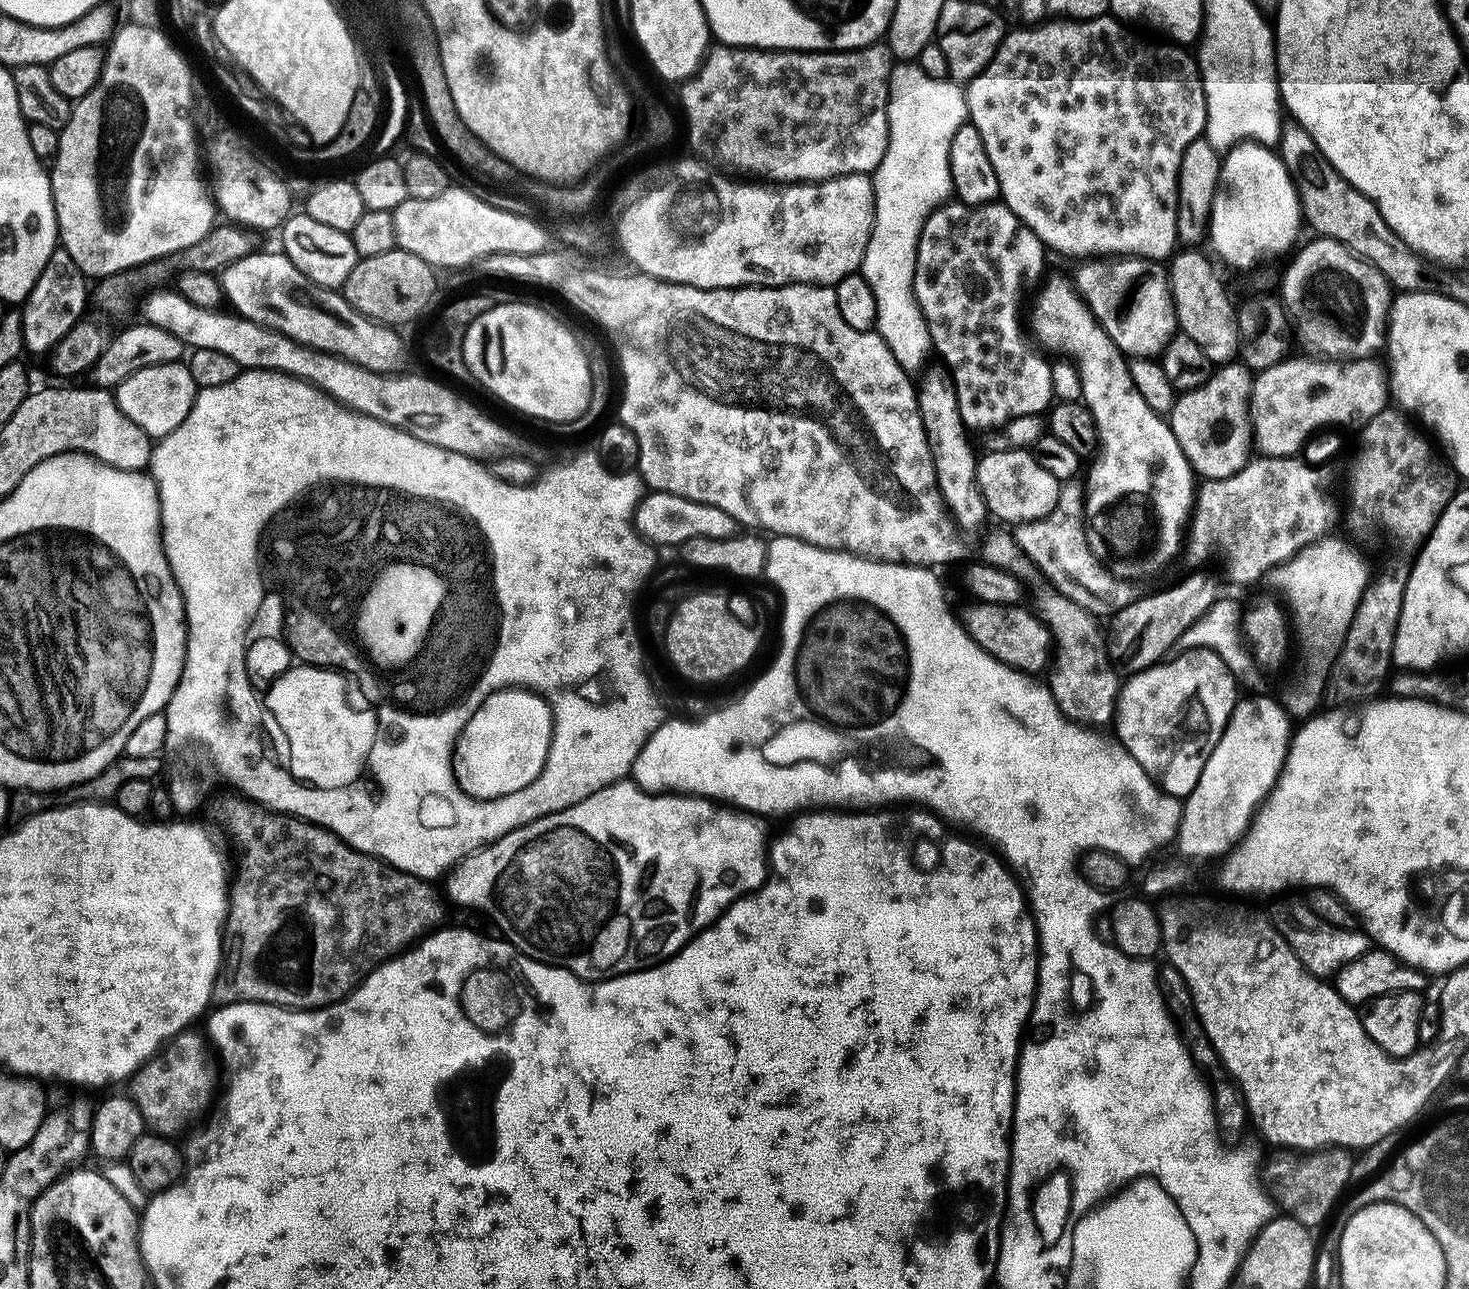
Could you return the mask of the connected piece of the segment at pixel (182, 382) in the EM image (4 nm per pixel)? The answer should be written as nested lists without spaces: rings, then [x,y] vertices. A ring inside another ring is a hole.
[[[177,362],[139,368],[130,378],[116,385],[114,395],[122,414],[130,418],[150,437],[163,438],[183,422],[186,414],[190,414],[192,404],[196,401],[197,386],[194,378],[190,378],[187,363]]]

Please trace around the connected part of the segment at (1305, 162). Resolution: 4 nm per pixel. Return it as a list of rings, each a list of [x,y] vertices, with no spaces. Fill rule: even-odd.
[[[1288,122],[1280,129],[1280,139],[1278,141],[1278,155],[1286,166],[1286,170],[1292,176],[1292,185],[1300,196],[1300,210],[1303,219],[1313,228],[1317,237],[1325,240],[1337,240],[1339,244],[1344,244],[1351,252],[1361,256],[1363,260],[1368,260],[1388,279],[1397,293],[1423,292],[1424,267],[1426,261],[1423,256],[1406,246],[1394,230],[1382,218],[1378,206],[1364,192],[1359,192],[1322,154],[1318,142],[1306,134],[1302,125],[1295,122]]]

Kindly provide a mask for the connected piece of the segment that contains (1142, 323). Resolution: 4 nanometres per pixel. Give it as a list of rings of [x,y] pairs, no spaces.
[[[1116,258],[1111,262],[1095,259],[1084,262],[1074,275],[1074,284],[1083,296],[1088,308],[1095,314],[1096,320],[1106,330],[1106,334],[1118,345],[1120,351],[1128,358],[1156,358],[1163,353],[1165,347],[1177,335],[1176,305],[1172,303],[1172,286],[1170,272],[1163,263],[1143,258]]]

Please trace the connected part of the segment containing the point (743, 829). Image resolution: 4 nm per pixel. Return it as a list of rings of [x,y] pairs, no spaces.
[[[628,778],[590,794],[590,798],[582,798],[569,808],[563,808],[561,812],[540,816],[537,821],[539,824],[554,826],[520,844],[504,864],[500,874],[496,874],[492,882],[492,902],[486,916],[489,921],[500,916],[502,920],[495,924],[499,935],[531,960],[541,960],[555,968],[565,968],[567,972],[573,972],[575,976],[589,982],[611,980],[614,976],[625,976],[627,972],[641,972],[643,968],[652,968],[663,960],[669,960],[684,945],[689,944],[696,933],[704,931],[709,924],[715,922],[734,901],[762,887],[770,875],[770,835],[768,836],[768,828],[764,825],[767,823],[759,815],[737,810],[732,806],[721,806],[698,796],[645,792]]]

